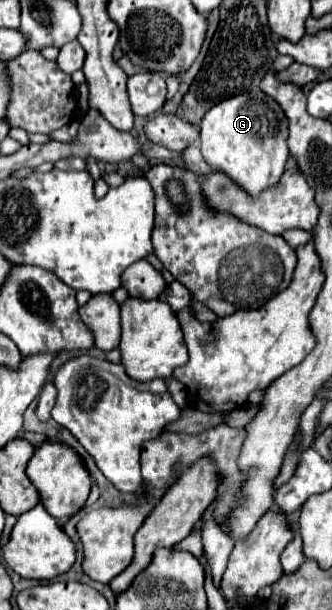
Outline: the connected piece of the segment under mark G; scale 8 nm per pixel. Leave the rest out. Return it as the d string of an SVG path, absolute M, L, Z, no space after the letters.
M255 90L227 98L213 106L199 124L201 128L201 154L205 162L229 176L247 194L255 196L275 186L285 172L289 160L289 122L285 112L265 92Z

